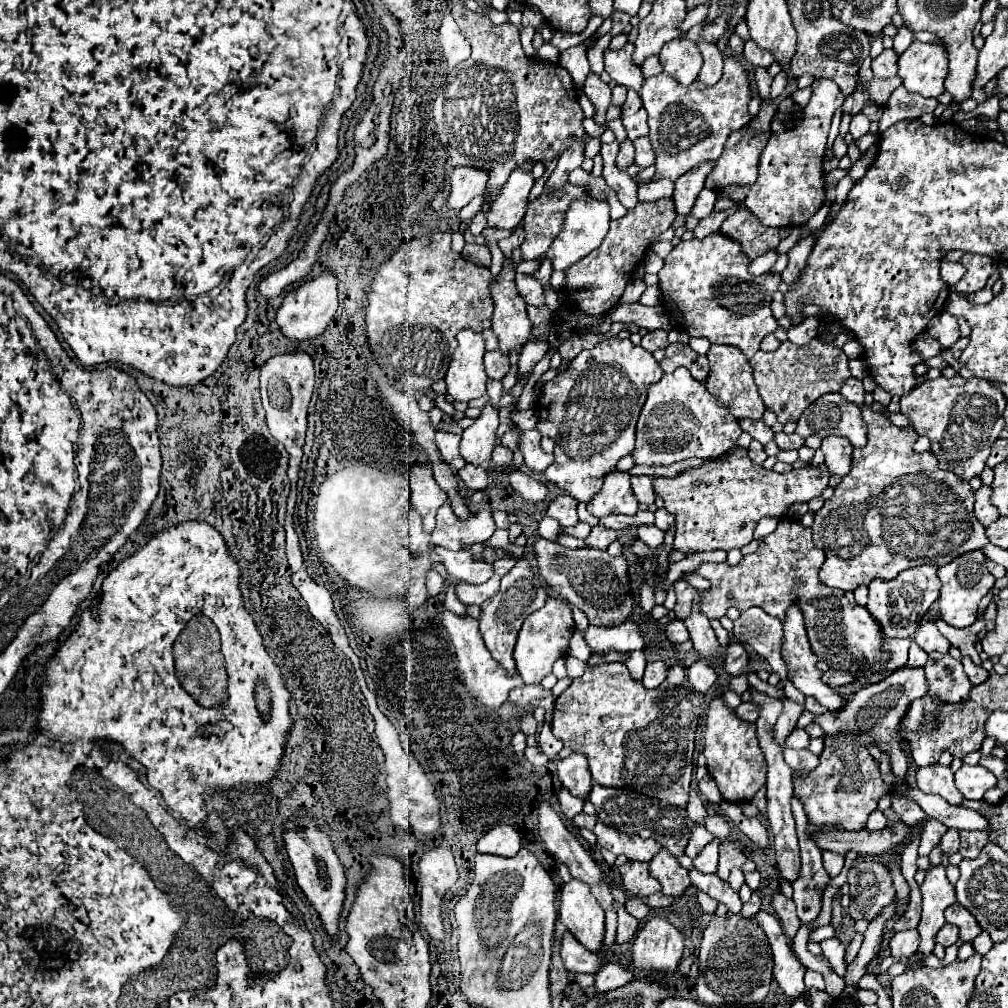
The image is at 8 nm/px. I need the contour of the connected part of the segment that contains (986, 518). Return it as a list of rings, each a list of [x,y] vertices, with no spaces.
[[[982,485],[980,489],[978,489],[978,493],[976,493],[976,507],[974,507],[974,515],[978,517],[978,521],[984,525],[984,527],[988,527],[990,523],[994,523],[1000,515],[998,515],[998,509],[996,507],[992,507],[992,503],[990,503],[990,487],[986,487],[986,485]]]

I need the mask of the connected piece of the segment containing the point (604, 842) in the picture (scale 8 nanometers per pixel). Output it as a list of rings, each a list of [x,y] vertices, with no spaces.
[[[602,821],[596,823],[594,835],[600,847],[606,847],[614,855],[626,855],[632,861],[650,861],[662,849],[662,845],[654,839],[642,839],[638,835],[614,831],[612,827],[606,827]]]

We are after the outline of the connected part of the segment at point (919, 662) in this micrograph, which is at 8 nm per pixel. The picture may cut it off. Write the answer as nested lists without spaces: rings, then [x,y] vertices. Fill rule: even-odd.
[[[912,643],[906,665],[910,665],[910,667],[924,667],[926,665],[926,659],[928,659],[928,653],[924,653],[916,643]]]

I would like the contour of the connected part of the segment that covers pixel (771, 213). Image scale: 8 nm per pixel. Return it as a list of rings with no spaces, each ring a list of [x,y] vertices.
[[[816,79],[812,83],[812,89],[812,99],[804,107],[802,115],[794,121],[794,125],[784,133],[770,135],[768,145],[760,155],[756,183],[746,187],[734,185],[718,193],[718,197],[726,197],[744,205],[766,227],[792,227],[808,223],[808,217],[812,217],[827,200],[822,165],[832,115],[838,107],[842,107],[844,95],[840,87],[830,79]]]

